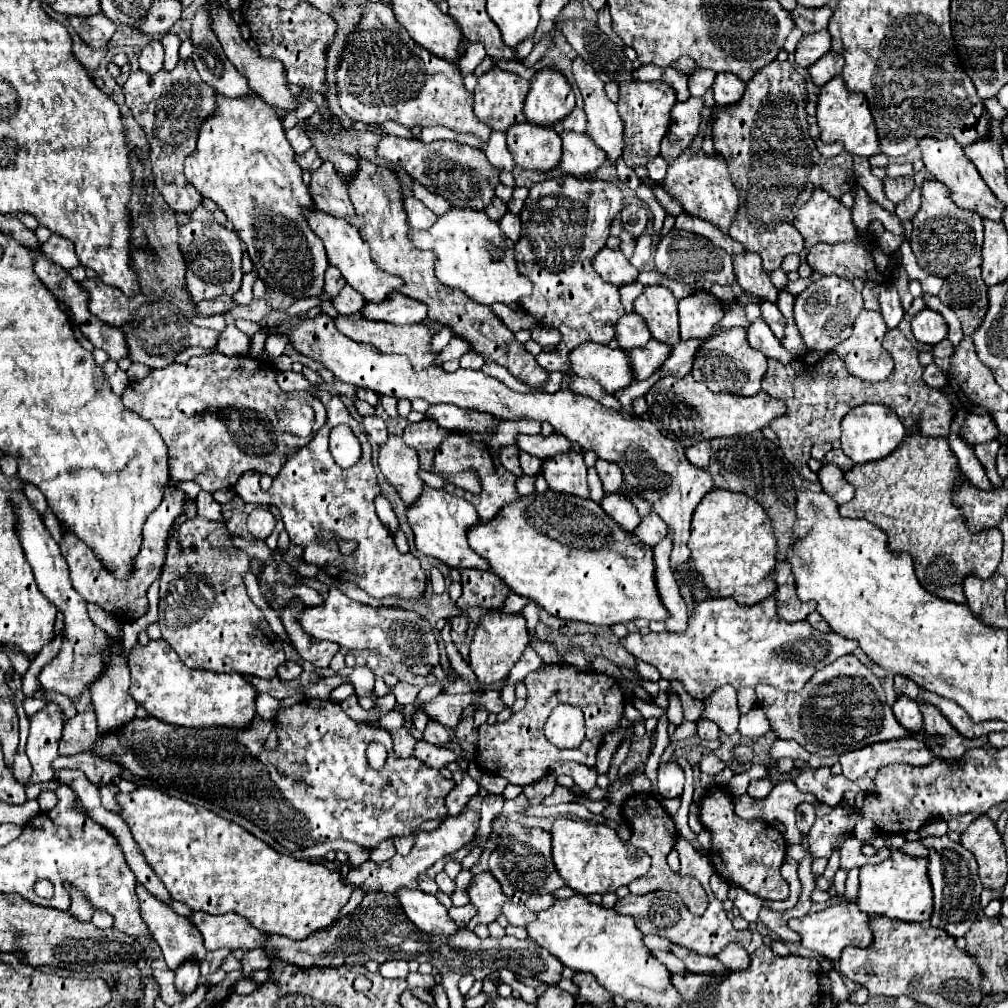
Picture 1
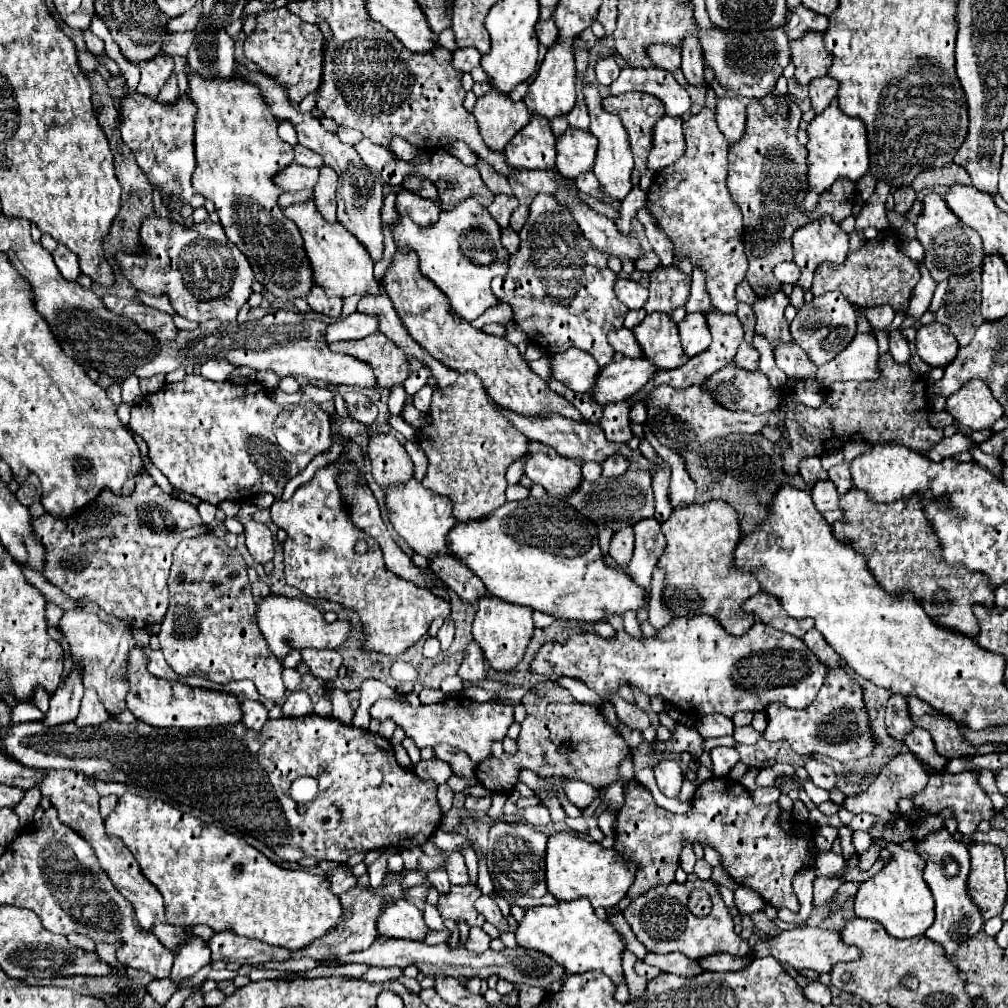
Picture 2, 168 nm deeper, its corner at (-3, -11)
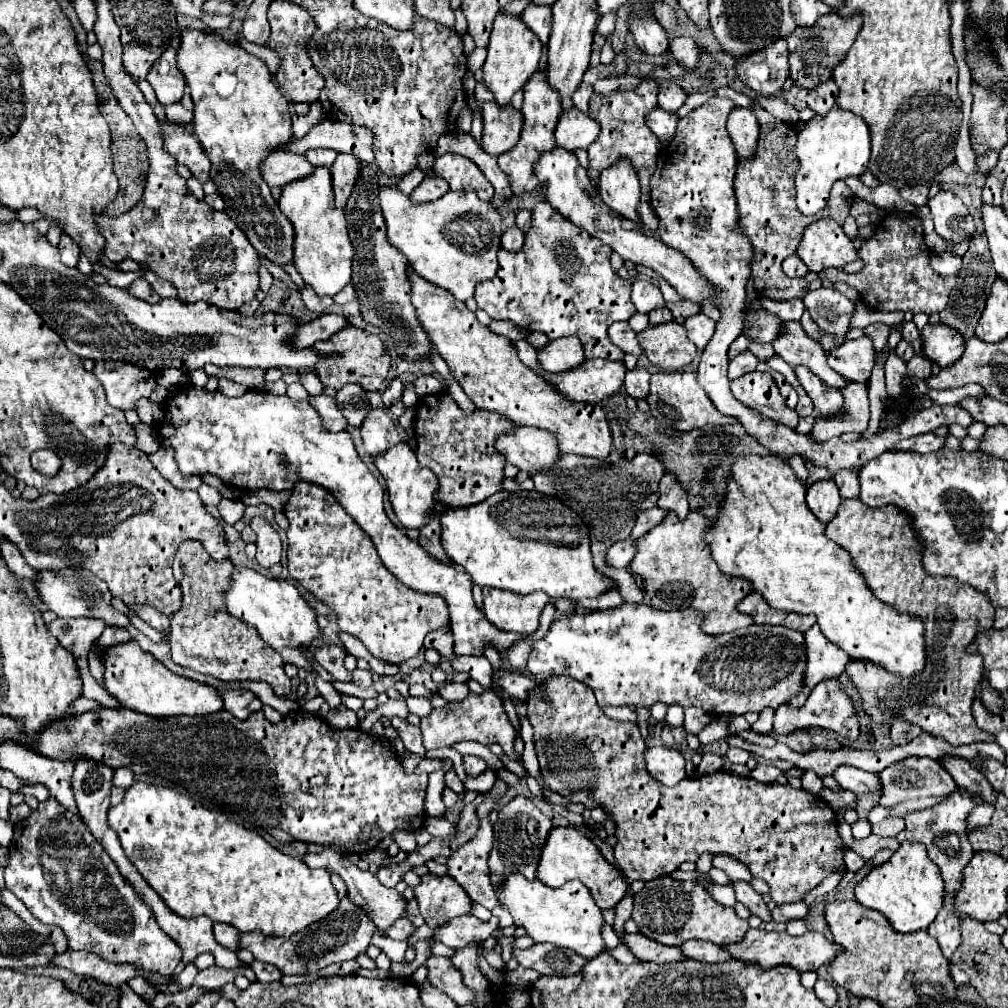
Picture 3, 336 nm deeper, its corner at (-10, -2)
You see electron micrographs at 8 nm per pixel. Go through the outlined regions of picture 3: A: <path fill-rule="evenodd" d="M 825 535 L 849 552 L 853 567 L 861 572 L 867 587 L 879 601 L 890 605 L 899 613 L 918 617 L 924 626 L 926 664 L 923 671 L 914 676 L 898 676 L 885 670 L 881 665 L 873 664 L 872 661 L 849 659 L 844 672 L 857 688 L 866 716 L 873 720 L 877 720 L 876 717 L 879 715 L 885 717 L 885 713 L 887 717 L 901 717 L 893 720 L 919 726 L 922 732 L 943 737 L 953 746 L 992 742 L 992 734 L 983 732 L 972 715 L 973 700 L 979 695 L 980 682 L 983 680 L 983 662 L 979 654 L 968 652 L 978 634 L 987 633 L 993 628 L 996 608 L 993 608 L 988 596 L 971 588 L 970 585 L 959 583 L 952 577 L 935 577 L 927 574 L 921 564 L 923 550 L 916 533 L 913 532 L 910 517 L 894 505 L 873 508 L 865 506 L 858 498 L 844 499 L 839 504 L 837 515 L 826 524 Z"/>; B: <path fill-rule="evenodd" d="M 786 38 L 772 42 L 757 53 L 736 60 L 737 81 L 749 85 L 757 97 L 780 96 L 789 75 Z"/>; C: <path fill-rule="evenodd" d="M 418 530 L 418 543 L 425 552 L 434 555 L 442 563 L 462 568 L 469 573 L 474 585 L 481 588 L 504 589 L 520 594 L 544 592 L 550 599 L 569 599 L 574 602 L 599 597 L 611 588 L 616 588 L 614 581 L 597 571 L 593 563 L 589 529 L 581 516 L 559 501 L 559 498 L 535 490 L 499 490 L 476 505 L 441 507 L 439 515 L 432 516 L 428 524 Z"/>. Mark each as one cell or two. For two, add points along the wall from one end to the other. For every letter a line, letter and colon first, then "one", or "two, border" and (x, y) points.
A: one
B: one
C: two, border (439, 515), (440, 545), (452, 563)

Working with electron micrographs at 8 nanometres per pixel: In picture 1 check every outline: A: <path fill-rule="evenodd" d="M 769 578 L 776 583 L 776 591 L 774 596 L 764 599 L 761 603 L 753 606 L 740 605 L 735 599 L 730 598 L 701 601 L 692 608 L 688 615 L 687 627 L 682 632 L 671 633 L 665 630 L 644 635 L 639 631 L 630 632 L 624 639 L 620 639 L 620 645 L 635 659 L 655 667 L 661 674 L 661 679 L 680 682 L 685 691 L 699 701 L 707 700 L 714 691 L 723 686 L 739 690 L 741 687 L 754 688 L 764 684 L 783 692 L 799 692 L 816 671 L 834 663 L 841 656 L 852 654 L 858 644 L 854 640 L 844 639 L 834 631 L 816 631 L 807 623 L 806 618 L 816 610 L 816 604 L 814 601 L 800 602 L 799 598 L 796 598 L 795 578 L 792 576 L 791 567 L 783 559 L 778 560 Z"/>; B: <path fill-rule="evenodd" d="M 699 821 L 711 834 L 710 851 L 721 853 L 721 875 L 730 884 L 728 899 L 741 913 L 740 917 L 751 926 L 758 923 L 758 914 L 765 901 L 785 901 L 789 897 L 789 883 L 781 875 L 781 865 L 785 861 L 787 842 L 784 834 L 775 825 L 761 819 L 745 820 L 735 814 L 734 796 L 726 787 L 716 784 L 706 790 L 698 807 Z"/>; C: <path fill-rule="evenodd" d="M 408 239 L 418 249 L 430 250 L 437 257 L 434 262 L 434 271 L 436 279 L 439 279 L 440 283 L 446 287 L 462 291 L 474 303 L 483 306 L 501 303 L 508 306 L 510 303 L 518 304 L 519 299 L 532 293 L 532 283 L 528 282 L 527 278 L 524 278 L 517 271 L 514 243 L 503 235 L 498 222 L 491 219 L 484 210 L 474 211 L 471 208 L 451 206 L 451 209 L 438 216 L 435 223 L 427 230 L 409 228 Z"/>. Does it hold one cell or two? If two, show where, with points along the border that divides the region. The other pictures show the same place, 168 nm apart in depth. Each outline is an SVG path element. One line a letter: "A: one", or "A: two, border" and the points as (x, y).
A: two, border (774, 596), (775, 612), (781, 618), (789, 622), (805, 620)
B: two, border (730, 885), (740, 886), (756, 894), (764, 901)
C: one

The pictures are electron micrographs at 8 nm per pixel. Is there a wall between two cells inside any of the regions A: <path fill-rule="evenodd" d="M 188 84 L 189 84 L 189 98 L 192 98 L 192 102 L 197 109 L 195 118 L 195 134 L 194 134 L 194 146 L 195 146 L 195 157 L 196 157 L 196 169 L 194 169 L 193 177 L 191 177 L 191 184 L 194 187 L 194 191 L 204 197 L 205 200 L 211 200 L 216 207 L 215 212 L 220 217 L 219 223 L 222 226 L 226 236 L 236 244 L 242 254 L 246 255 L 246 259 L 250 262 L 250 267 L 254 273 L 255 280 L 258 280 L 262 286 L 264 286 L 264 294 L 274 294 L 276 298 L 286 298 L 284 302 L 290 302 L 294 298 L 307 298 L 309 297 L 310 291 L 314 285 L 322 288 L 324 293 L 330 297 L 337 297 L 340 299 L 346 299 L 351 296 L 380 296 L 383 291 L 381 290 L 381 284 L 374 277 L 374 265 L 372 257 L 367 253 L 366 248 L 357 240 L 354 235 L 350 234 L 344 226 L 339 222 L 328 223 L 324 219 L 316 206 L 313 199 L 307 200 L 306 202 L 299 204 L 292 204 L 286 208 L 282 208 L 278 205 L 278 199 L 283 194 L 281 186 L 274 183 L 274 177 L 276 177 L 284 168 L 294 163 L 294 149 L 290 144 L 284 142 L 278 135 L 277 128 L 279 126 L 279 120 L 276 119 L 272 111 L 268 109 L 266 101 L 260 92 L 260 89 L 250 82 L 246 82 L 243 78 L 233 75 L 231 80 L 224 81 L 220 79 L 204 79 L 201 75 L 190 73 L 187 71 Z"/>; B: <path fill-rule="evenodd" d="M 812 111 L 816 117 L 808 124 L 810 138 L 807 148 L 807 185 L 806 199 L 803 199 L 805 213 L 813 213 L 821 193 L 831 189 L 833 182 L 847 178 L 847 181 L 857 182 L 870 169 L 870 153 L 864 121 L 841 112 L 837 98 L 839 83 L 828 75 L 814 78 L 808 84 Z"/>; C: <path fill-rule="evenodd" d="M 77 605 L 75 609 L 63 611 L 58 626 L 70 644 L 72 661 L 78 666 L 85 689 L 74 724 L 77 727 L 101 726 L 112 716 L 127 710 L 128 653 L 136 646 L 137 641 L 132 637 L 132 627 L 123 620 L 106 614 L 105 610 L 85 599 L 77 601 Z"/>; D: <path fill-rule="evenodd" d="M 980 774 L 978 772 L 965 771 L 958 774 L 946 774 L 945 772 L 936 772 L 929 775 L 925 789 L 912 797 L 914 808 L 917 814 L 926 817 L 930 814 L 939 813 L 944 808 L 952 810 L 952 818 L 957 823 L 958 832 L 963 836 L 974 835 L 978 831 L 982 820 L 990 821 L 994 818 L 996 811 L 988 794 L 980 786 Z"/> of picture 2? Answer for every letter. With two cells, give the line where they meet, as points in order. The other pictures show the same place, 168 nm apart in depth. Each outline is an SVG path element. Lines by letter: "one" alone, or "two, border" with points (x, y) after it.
A: two, border (283, 208), (283, 213), (299, 230), (306, 253), (306, 260), (309, 263), (315, 284)
B: two, border (836, 97), (820, 113), (816, 114)
C: two, border (85, 689), (91, 688), (95, 692), (110, 717)
D: one

